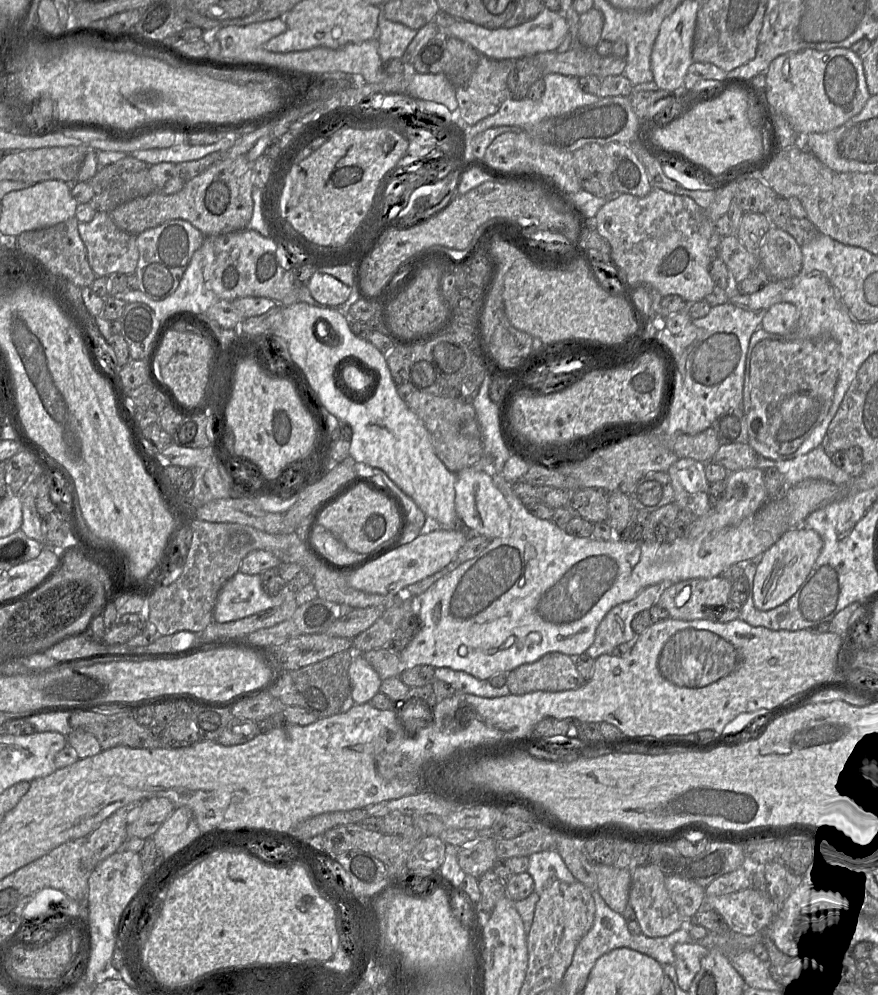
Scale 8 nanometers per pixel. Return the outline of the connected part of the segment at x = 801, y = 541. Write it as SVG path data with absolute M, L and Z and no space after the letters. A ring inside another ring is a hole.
M803 527L803 528L797 528L797 529L792 529L784 533L780 539L775 542L769 549L767 549L757 561L750 561L754 562L756 565L755 569L755 576L754 576L754 582L753 582L753 599L754 599L754 605L756 606L757 609L762 610L762 611L767 611L776 608L777 606L780 606L781 604L785 603L787 600L789 600L800 588L800 586L804 583L806 580L807 576L809 575L816 559L818 558L821 550L823 548L823 539L820 536L818 532L815 530Z

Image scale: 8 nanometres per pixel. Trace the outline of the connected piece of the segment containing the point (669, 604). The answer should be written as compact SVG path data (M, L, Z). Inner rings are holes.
M721 575L678 581L664 587L657 604L666 609L673 619L708 619L704 609L727 603L731 587L732 582Z

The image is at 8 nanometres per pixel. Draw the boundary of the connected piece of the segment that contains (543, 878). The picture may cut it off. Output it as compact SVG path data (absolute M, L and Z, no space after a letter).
M542 851L528 857L527 873L533 879L533 891L540 895L551 879L558 879L566 883L575 880L566 867L563 859L556 851Z

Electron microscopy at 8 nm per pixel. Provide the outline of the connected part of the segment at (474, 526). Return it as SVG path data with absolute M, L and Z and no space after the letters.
M465 468L457 473L455 483L455 510L461 525L469 534L483 535L489 539L506 537L510 533L511 512L490 474Z

